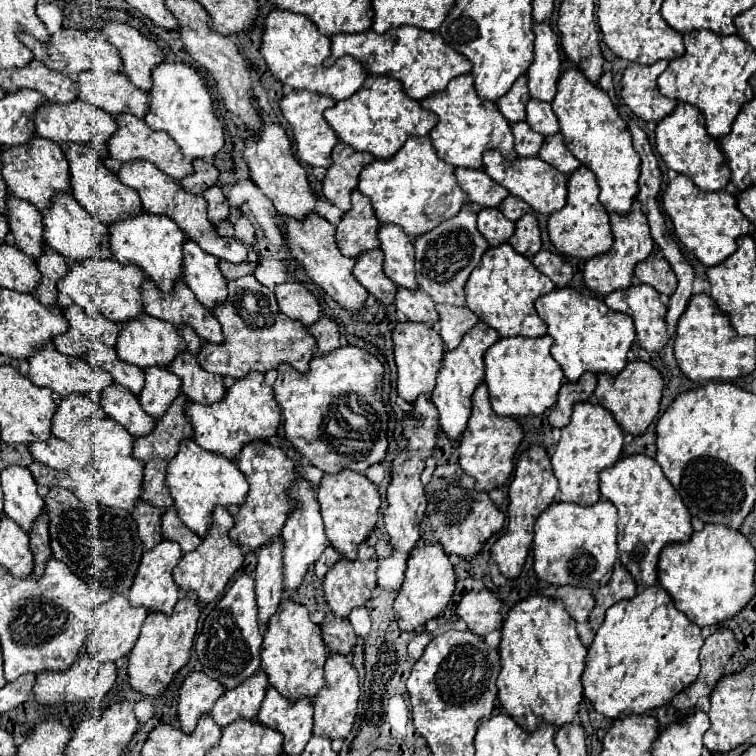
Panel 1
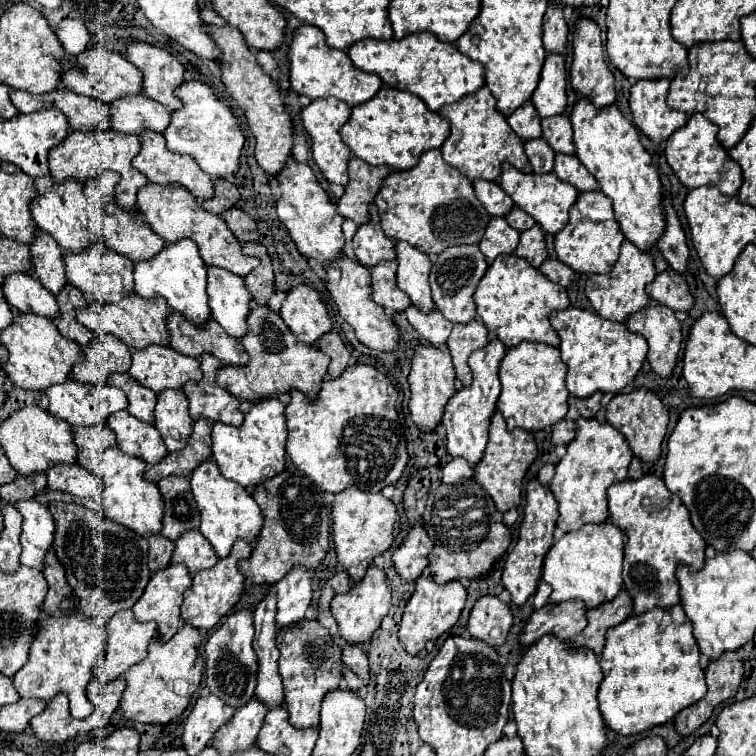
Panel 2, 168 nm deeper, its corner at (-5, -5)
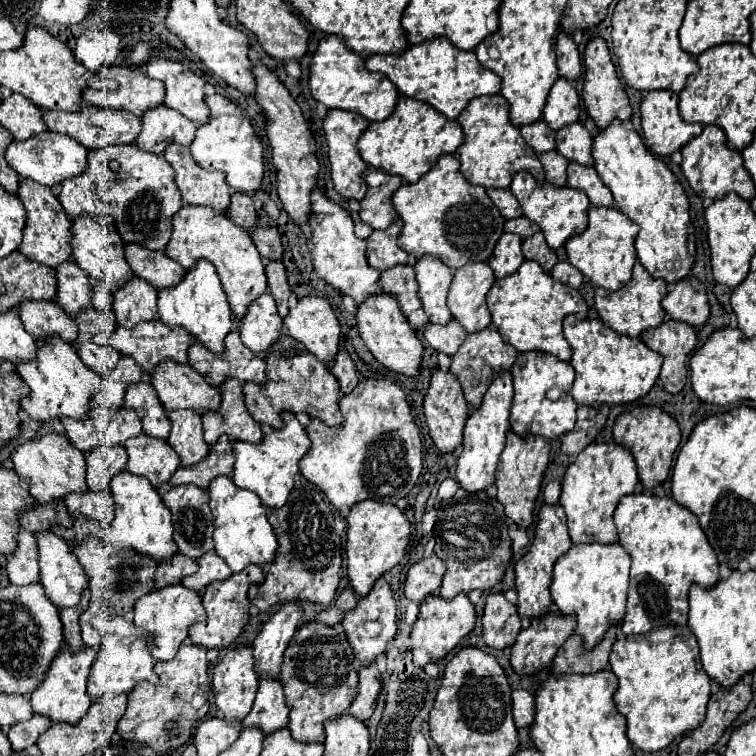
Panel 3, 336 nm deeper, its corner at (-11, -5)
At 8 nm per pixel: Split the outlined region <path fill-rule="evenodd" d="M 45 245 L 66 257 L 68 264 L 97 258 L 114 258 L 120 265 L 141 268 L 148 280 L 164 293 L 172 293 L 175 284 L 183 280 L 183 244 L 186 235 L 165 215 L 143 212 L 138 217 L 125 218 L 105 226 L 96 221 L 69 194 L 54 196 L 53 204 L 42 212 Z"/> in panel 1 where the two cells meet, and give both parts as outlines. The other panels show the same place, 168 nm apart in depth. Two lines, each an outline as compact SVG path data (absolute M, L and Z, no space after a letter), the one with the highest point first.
M58 194L54 196L53 204L42 212L44 223L45 245L49 249L66 257L68 264L97 258L99 260L109 260L110 253L110 233L108 226L96 221L81 205L78 205L75 198L69 194Z
M143 212L138 217L113 222L108 228L110 253L118 264L141 268L146 278L164 293L172 293L175 284L183 280L183 244L186 235L172 219Z

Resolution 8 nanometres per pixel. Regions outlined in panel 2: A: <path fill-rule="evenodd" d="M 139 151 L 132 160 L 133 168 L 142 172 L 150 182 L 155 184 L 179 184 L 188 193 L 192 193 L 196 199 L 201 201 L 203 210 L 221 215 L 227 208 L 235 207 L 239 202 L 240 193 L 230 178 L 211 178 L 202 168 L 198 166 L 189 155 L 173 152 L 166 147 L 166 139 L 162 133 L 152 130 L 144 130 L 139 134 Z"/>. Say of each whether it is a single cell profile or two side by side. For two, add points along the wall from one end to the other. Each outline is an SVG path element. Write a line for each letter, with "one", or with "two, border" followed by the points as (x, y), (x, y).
A: two, border (213, 179), (212, 194), (201, 201)

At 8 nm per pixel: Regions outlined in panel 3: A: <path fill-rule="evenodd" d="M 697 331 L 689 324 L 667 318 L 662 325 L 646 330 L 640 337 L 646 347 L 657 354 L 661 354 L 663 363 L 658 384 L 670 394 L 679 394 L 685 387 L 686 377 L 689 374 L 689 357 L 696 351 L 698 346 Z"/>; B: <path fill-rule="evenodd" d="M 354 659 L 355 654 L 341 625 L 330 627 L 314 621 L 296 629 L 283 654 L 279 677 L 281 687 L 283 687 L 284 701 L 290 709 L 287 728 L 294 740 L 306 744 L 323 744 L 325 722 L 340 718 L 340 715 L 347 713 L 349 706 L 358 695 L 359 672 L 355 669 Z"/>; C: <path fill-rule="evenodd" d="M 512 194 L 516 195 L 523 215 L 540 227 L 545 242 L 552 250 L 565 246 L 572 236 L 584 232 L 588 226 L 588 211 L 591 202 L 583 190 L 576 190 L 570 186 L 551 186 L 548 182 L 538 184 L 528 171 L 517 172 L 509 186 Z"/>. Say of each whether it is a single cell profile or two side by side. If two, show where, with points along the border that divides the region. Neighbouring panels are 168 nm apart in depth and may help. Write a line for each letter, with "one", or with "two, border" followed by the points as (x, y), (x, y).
A: one
B: one
C: one

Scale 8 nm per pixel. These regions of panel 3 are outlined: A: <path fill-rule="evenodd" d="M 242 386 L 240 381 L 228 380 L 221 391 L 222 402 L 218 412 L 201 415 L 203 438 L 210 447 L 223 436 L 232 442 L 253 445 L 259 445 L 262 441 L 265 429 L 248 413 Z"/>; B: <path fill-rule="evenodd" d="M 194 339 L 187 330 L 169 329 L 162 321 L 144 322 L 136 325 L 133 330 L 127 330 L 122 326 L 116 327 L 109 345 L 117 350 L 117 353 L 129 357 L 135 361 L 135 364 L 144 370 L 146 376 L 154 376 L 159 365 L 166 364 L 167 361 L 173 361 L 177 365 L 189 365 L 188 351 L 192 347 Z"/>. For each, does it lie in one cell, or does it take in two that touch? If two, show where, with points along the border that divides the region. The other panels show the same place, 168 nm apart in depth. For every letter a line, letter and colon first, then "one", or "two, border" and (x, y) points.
A: one
B: one

